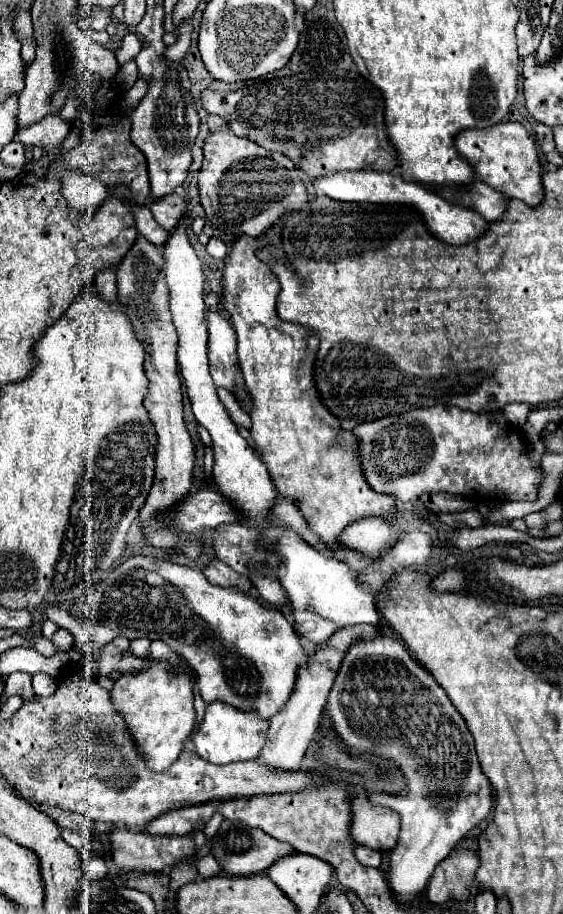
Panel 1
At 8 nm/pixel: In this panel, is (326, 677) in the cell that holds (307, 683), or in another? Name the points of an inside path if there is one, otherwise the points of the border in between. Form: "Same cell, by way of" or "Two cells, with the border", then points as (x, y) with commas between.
Same cell, by way of (317, 683)

